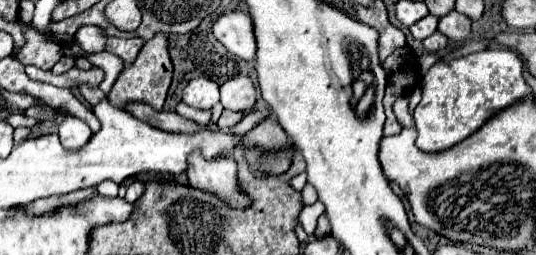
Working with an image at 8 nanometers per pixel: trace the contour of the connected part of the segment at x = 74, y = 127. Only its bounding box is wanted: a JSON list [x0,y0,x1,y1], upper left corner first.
[59,116,91,150]

